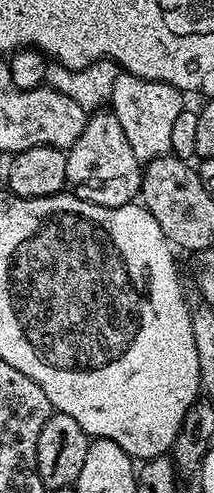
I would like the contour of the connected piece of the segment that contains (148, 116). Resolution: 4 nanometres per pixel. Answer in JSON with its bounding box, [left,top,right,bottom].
[111,72,187,163]

